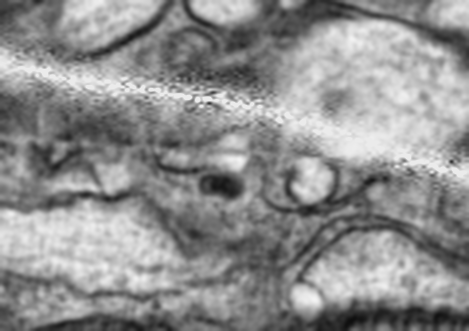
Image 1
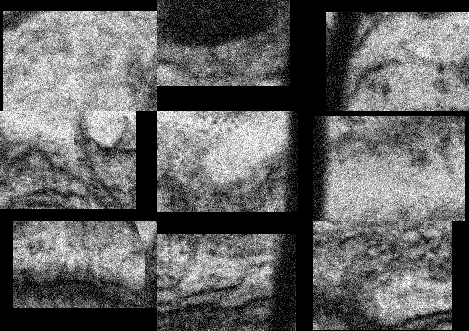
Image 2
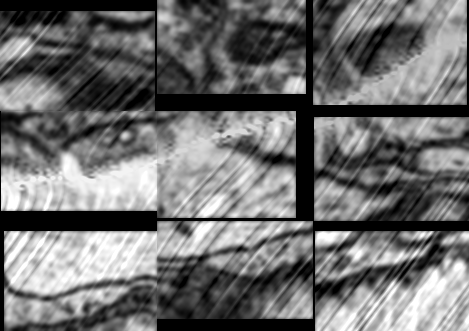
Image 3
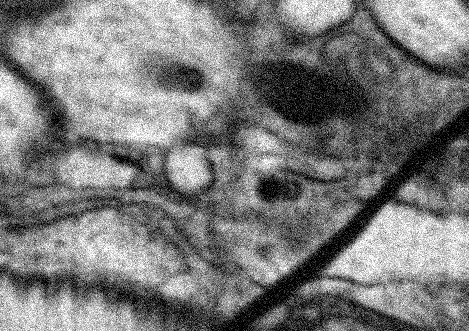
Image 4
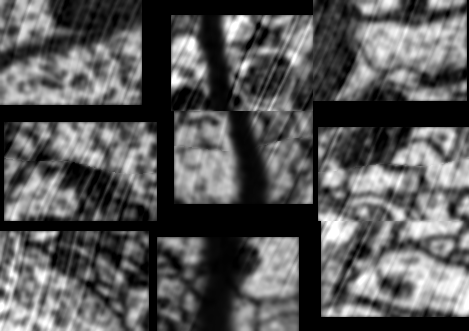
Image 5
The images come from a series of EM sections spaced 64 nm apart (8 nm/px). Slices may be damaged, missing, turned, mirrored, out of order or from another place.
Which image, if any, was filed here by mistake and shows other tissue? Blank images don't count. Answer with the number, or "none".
5

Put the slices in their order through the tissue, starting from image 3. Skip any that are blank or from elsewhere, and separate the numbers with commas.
3, 4, 1, 2

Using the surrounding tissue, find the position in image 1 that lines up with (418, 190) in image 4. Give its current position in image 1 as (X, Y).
(50, 190)

